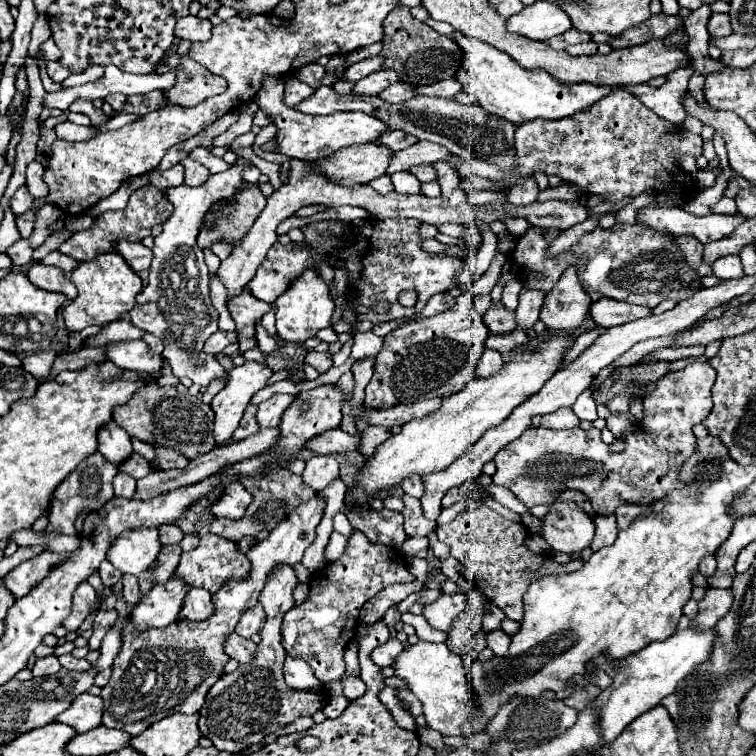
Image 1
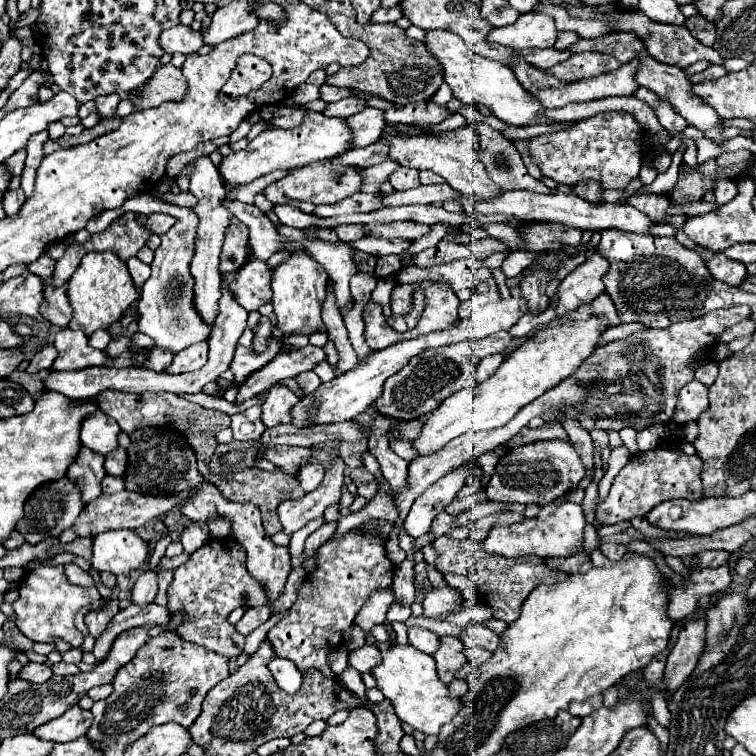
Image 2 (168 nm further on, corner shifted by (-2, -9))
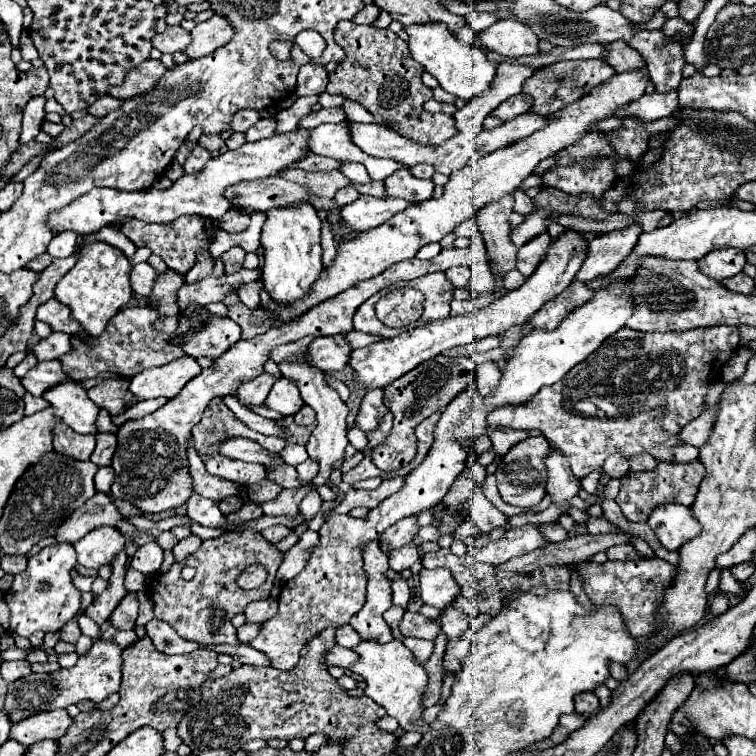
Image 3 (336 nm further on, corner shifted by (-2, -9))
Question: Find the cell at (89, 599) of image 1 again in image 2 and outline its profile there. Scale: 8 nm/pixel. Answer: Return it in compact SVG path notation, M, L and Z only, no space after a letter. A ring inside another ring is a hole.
M40 565L26 571L18 585L20 597L12 603L16 611L16 627L32 641L54 641L64 639L72 647L80 647L84 635L74 627L74 615L80 607L100 599L94 587L78 587L68 583L62 565Z

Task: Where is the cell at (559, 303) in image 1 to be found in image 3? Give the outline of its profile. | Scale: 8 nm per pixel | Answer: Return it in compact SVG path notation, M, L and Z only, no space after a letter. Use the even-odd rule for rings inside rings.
M630 225L626 229L616 229L610 233L604 233L590 241L588 245L588 255L576 273L574 281L594 281L602 275L608 275L618 269L618 265L630 255L634 249L638 235L642 229L638 225Z

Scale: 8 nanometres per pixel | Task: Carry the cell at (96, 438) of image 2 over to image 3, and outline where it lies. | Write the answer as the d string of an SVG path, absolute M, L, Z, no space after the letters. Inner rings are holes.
M60 383L44 393L44 399L56 409L56 415L76 433L98 435L96 419L100 407L86 395L86 389L74 383Z

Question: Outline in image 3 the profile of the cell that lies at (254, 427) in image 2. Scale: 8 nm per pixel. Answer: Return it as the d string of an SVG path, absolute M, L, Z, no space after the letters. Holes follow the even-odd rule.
M262 373L260 377L242 383L238 387L240 403L244 403L244 407L260 407L260 405L264 405L264 399L270 393L270 387L274 385L274 381L276 381L274 375Z

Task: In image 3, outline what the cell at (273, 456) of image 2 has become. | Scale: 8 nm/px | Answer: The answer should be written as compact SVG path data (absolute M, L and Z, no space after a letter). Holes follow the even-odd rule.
M228 439L220 445L220 453L230 457L230 459L240 459L240 461L254 461L254 463L262 463L268 471L274 471L276 467L286 465L280 453L270 453L268 449L264 449L262 445L258 445L252 439Z

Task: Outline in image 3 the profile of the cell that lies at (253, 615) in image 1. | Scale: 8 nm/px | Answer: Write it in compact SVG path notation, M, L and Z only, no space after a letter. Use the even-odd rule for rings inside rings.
M266 599L266 601L250 603L246 607L246 611L244 611L246 623L264 623L270 617L276 615L276 609L278 609L278 601L276 599Z

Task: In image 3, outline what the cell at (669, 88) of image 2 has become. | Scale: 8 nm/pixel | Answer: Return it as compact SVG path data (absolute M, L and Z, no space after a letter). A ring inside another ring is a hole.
M616 41L616 43L608 43L606 47L606 61L614 67L616 73L626 73L626 71L646 71L646 61L642 59L642 55L638 55L638 51L634 51L628 43Z

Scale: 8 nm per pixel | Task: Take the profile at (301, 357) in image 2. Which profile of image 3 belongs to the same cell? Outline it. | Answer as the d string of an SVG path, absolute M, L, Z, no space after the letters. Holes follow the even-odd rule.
M344 335L316 337L306 349L306 363L324 373L340 371L348 363L350 351L352 347L346 343Z

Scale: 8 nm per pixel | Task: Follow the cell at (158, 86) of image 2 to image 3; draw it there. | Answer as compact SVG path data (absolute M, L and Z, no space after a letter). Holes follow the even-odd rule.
M148 59L148 61L140 63L136 69L128 71L124 83L120 87L110 87L108 93L112 93L112 97L116 97L120 101L146 95L148 91L152 91L158 85L158 79L162 79L164 73L166 73L166 67L162 65L162 61Z

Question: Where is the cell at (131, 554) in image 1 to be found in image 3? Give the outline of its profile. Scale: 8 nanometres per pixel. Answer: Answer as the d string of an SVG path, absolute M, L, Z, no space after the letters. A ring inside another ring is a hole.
M98 527L90 531L84 539L74 543L74 549L78 553L78 563L92 569L110 565L114 555L124 551L124 547L126 539L116 527Z

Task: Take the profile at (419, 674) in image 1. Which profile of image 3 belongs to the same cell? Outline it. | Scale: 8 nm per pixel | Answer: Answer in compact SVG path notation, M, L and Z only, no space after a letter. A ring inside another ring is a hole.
M396 639L384 645L376 641L362 641L358 647L354 647L354 651L358 651L360 659L356 661L356 665L350 667L350 671L364 677L366 681L364 695L368 695L378 705L382 705L390 717L398 719L404 731L418 731L418 733L430 731L430 723L426 723L422 717L424 713L422 699L428 687L428 675L424 667L414 659L412 651L408 651L402 645L402 641Z

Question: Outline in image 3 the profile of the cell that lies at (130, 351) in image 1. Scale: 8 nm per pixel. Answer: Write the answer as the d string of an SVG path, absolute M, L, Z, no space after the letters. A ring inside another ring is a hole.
M52 333L48 339L38 341L36 347L32 349L32 353L40 359L40 361L50 361L50 359L60 359L62 355L72 351L72 335L66 333Z

